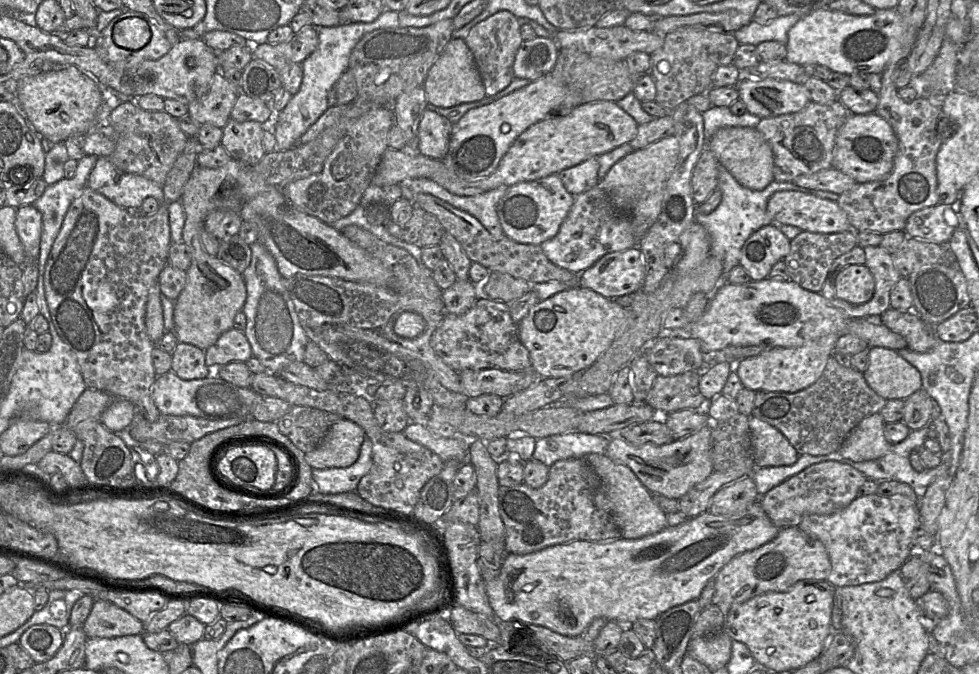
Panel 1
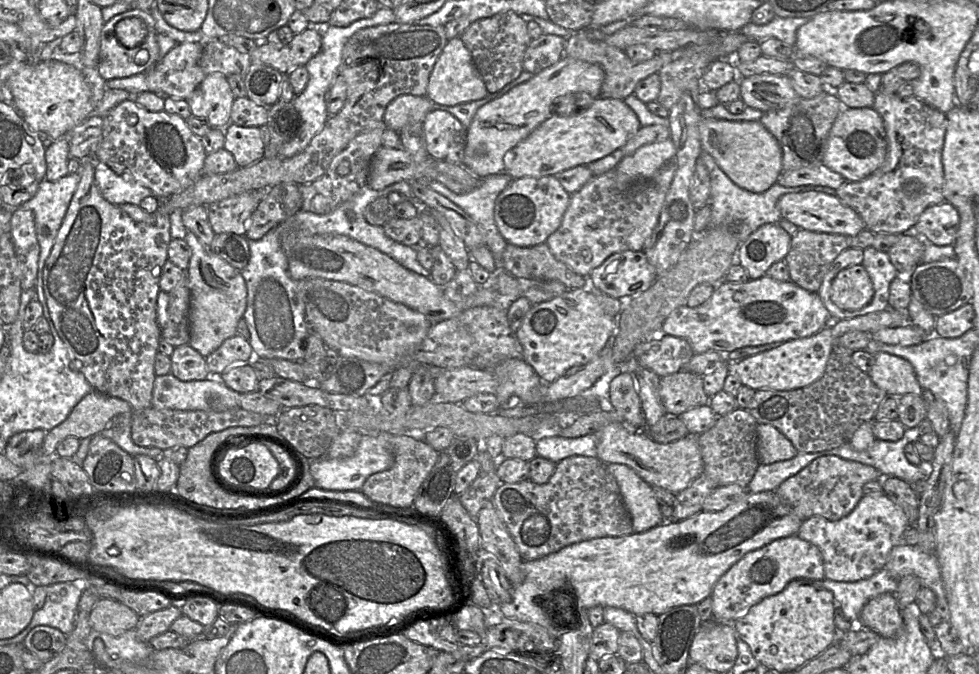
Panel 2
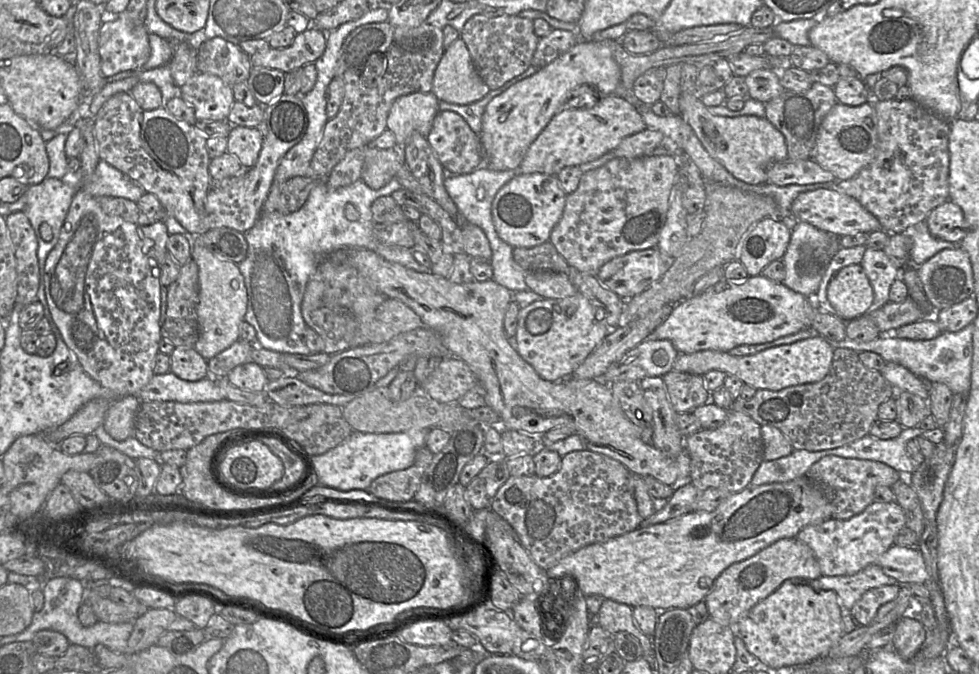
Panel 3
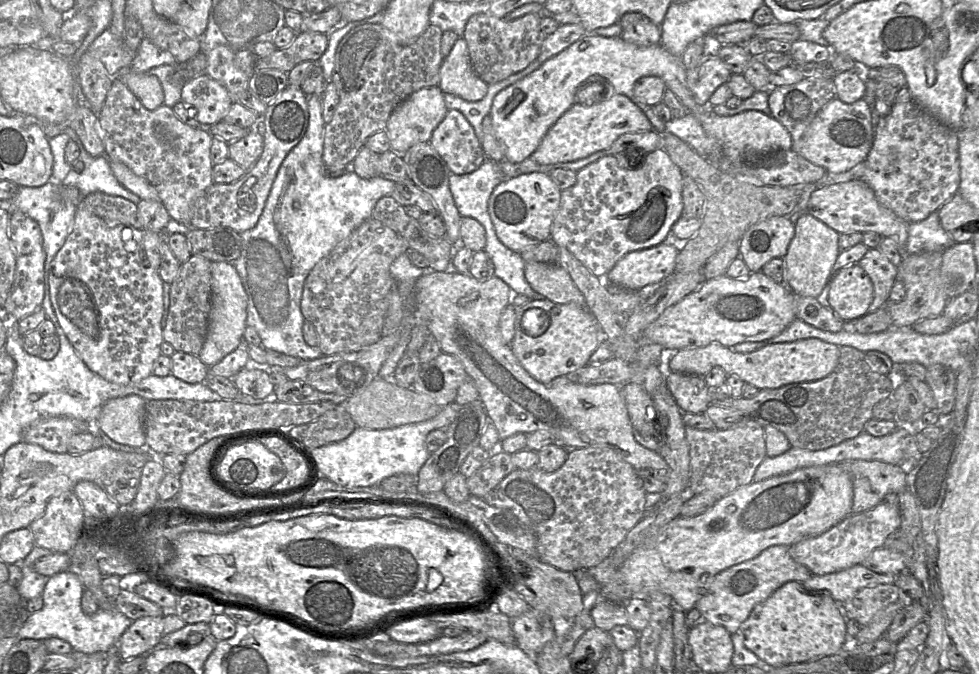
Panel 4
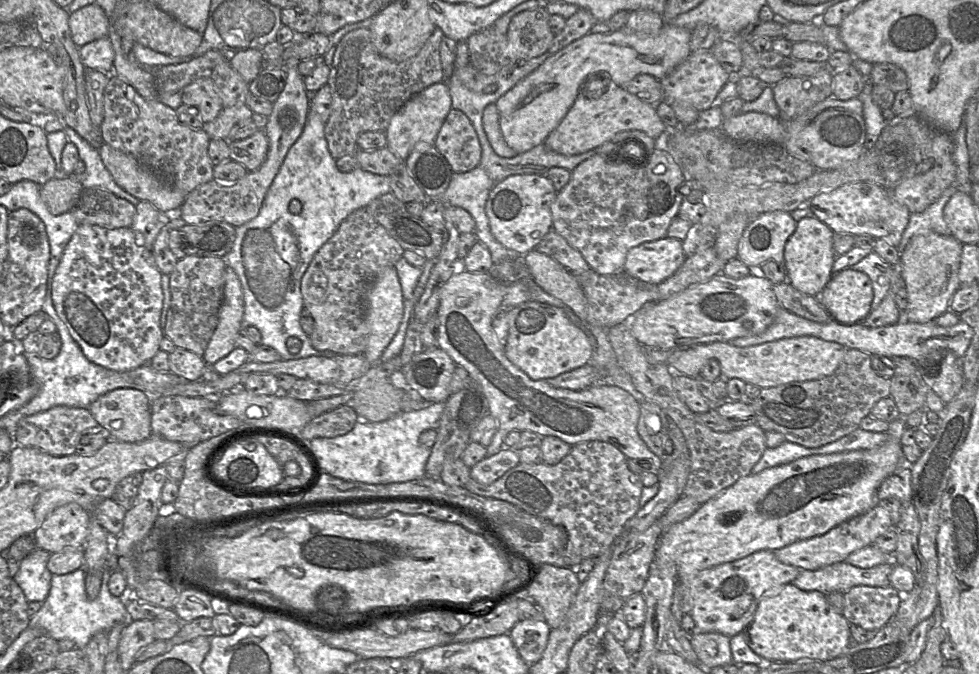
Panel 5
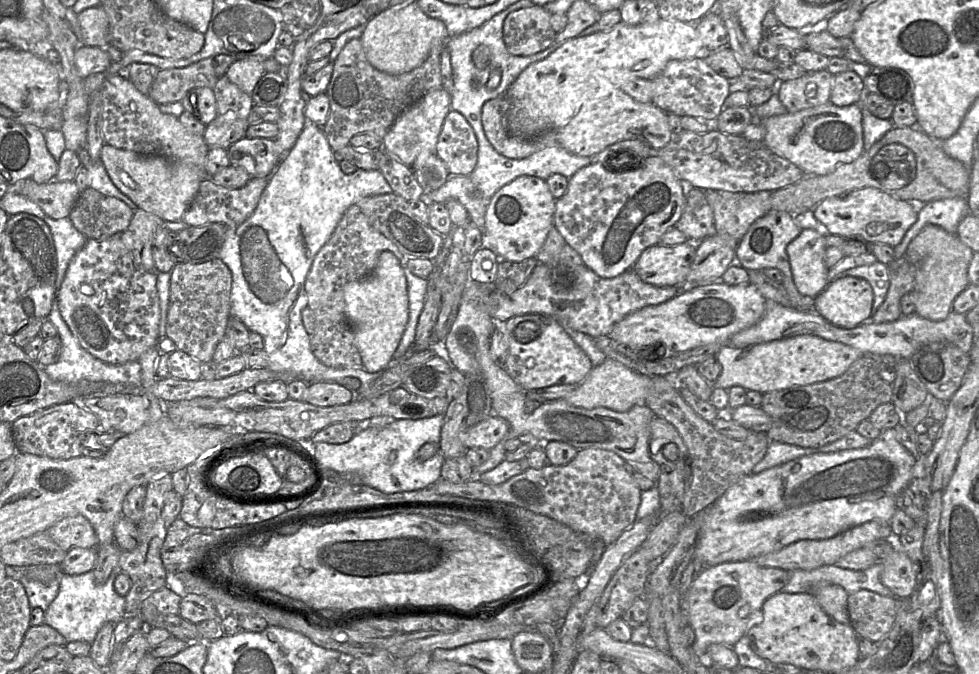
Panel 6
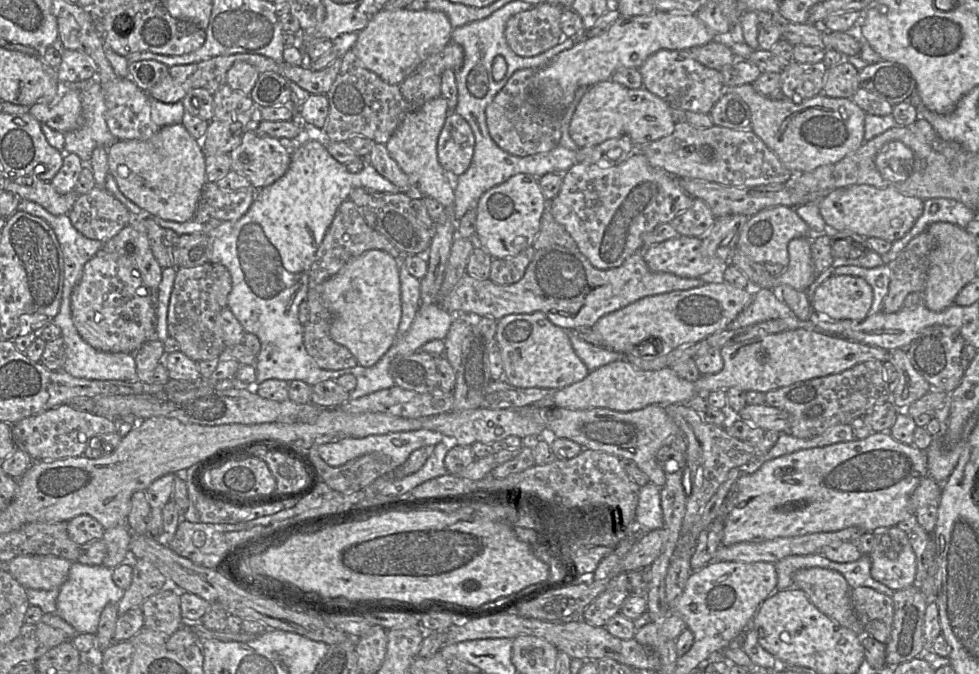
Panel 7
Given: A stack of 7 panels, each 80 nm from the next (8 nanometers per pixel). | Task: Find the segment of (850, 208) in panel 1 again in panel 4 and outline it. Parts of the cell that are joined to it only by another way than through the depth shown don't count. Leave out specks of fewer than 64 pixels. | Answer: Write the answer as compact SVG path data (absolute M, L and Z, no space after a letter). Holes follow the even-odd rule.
M913 101L905 103L894 103L891 105L890 112L882 117L876 118L874 128L874 140L871 150L864 161L857 164L859 177L855 180L861 180L867 183L874 191L878 201L885 207L892 210L898 217L908 223L920 222L926 219L932 212L937 211L943 204L949 201L959 190L960 184L960 162L959 162L959 140L957 130L943 124L936 117L932 116L926 110L921 108Z

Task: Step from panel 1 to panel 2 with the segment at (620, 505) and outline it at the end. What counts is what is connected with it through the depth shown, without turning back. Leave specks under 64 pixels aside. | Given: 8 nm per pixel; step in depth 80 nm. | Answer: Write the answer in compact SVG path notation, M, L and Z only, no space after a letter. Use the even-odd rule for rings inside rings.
M609 463L606 466L619 486L622 501L632 520L633 533L642 533L662 524L660 505L651 485L625 464Z

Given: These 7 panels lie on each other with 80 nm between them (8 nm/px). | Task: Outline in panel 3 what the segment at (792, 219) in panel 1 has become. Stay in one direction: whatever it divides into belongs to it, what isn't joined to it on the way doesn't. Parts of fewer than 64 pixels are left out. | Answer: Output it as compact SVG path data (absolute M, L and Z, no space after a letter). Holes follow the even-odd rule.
M817 189L800 193L793 201L791 214L798 220L835 234L849 235L857 232L871 233L881 231L879 220L866 210L858 200L835 189Z

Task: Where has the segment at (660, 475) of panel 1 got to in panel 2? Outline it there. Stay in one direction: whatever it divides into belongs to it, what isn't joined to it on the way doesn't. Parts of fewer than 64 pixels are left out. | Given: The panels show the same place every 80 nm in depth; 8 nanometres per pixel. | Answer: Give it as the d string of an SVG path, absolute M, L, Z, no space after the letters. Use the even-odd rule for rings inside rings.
M622 422L604 426L597 435L597 457L605 464L625 464L646 483L678 494L704 472L704 462L698 443L699 435L687 435L679 440L662 444L655 442L641 429L632 429Z

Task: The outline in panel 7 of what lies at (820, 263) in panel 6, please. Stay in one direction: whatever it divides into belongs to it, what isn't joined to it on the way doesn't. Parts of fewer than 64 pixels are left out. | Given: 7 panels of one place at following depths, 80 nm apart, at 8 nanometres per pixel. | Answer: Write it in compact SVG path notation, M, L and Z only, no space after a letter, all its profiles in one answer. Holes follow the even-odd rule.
M812 235L792 239L788 244L789 263L779 277L771 278L771 287L789 285L799 291L807 291L815 281L817 273L811 256Z

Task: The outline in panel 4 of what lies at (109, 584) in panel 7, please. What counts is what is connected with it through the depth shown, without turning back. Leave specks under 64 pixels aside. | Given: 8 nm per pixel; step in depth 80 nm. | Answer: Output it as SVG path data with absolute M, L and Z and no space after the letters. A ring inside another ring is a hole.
M65 570L48 577L47 583L42 593L43 607L40 611L29 615L28 619L16 634L15 637L22 639L45 640L51 637L57 637L67 641L73 650L90 655L95 652L106 653L111 648L118 645L118 640L122 634L132 624L132 620L117 610L115 606L108 610L98 609L94 614L87 615L81 608L81 599L84 587L80 581L79 575L73 570Z

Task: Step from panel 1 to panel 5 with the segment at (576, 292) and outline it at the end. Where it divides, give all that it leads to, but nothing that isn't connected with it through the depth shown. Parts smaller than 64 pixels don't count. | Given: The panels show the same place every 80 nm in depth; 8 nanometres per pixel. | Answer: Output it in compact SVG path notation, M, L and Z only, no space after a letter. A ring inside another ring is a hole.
M528 301L506 310L509 321L506 356L532 380L550 380L591 361L593 348L589 338L581 328L570 321L563 309Z

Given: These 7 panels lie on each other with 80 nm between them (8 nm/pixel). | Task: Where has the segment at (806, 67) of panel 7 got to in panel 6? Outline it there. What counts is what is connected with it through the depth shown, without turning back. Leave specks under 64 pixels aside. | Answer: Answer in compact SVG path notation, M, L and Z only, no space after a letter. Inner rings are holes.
M827 70L807 72L803 76L777 83L775 93L786 108L795 113L830 102L833 75Z

